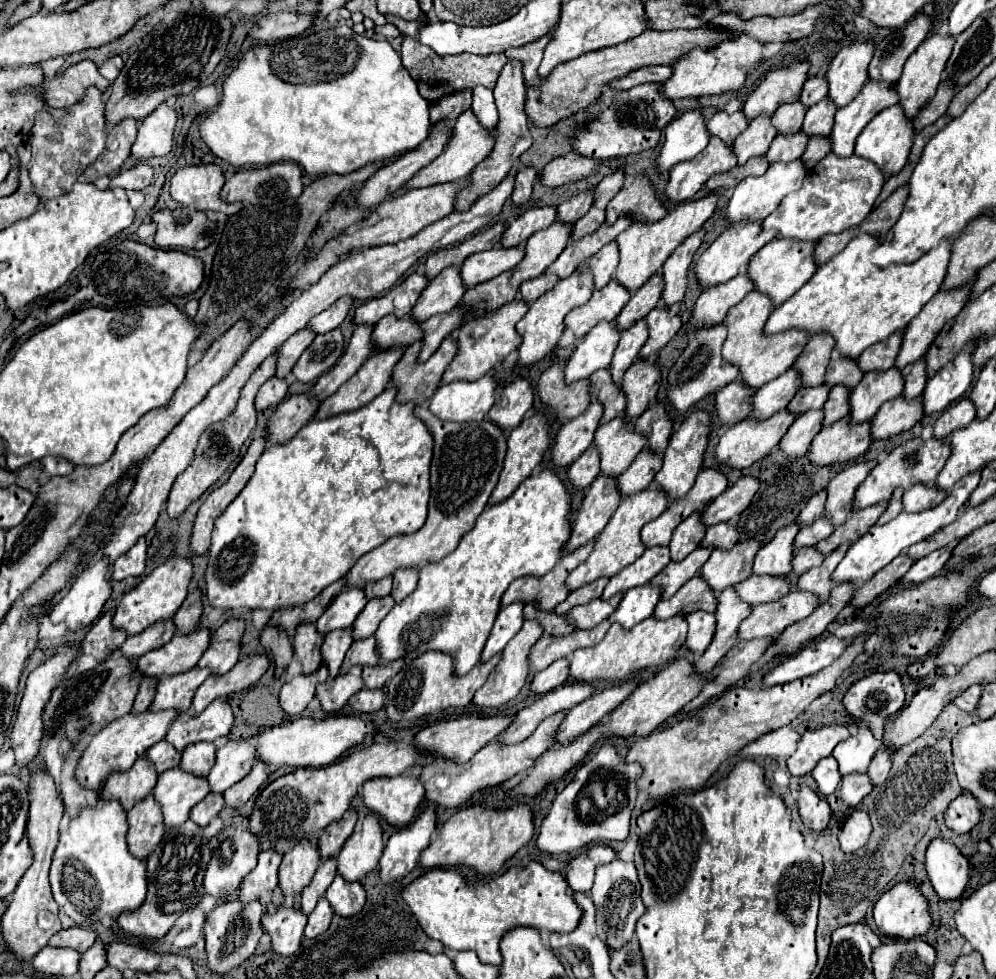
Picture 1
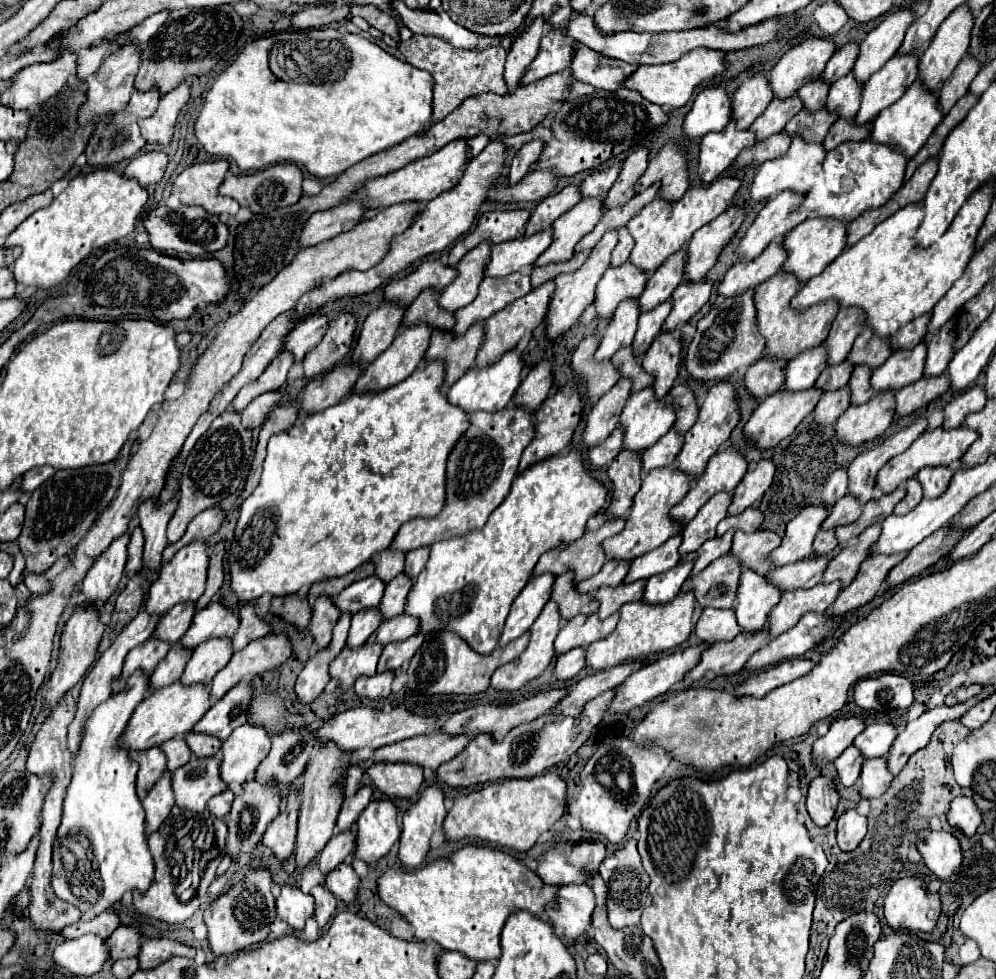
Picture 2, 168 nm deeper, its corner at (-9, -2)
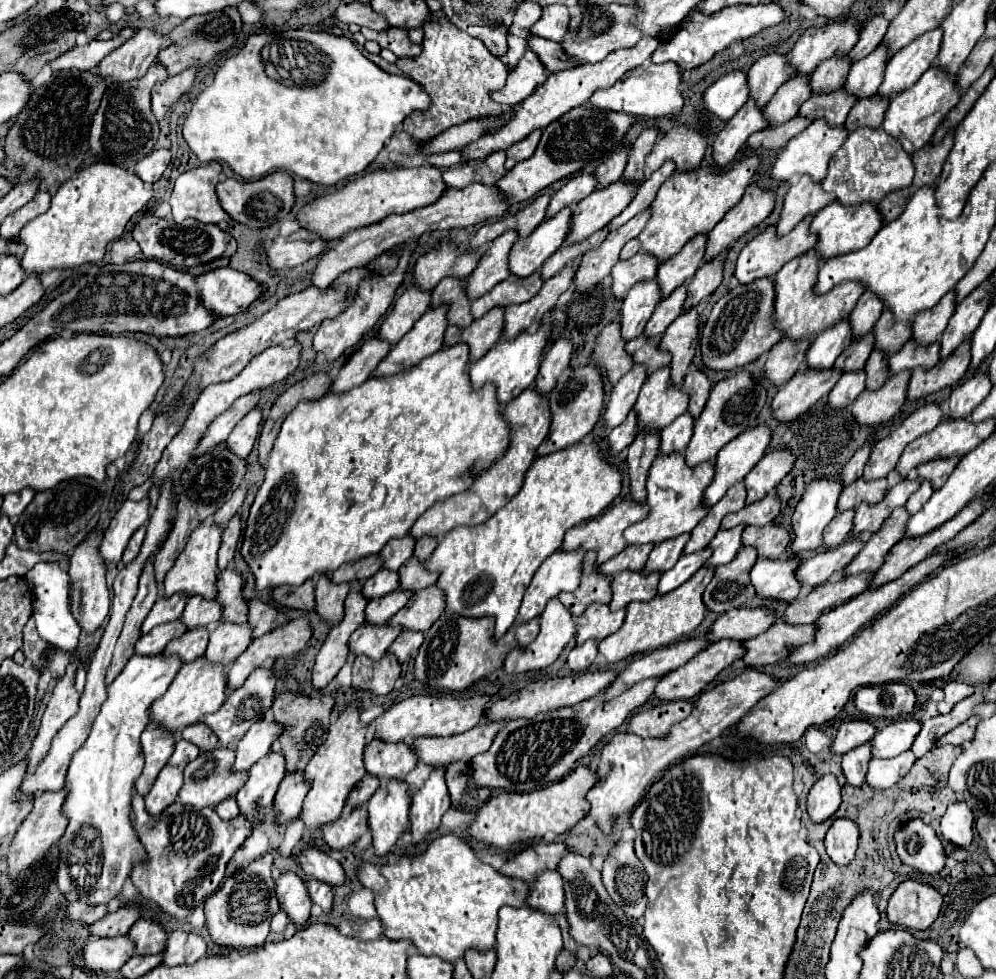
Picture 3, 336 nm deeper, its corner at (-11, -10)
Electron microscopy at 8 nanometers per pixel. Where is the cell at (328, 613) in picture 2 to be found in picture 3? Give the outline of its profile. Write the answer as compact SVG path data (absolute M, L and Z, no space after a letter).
M320 574L316 584L316 612L330 624L338 624L344 614L344 600L348 596L350 584L334 584L326 574Z

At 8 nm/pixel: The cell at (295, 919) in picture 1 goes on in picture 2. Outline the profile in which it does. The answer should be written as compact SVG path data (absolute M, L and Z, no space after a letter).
M284 884L280 888L280 896L276 898L276 910L278 918L292 926L292 930L300 932L304 930L306 920L314 916L314 898L310 894L304 894L296 886Z

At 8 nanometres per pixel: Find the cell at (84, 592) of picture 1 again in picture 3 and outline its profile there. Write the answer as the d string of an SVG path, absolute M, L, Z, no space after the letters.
M144 496L142 500L124 500L120 510L110 520L110 526L104 532L104 540L100 546L100 554L110 562L120 562L122 552L128 544L128 538L136 532L138 526L142 526L150 518L150 498Z

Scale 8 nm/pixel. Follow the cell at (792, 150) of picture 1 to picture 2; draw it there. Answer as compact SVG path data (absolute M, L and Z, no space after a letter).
M822 108L816 114L810 114L806 110L798 112L794 120L786 124L786 134L790 136L802 136L806 142L822 142L828 134L828 128L832 126L836 118L832 114L826 114L826 108Z

